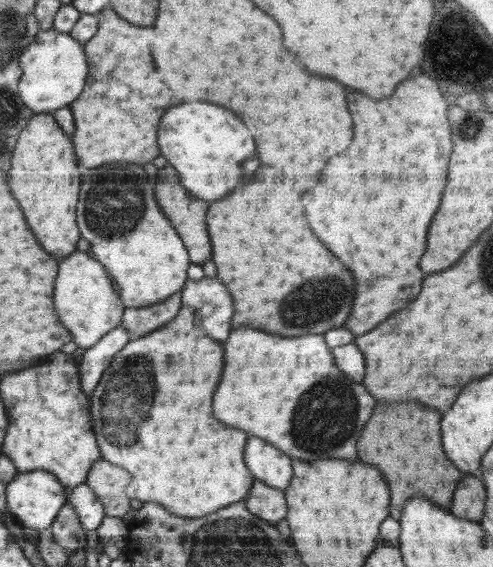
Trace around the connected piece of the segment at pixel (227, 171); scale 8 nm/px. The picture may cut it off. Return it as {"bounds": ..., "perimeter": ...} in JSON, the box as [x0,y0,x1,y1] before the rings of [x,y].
{"bounds":[160,102,260,200],"perimeter":[[[190,102],[170,108],[160,122],[160,154],[178,171],[180,185],[193,197],[220,200],[238,184],[248,184],[260,166],[254,136],[244,122],[224,106]]]}

